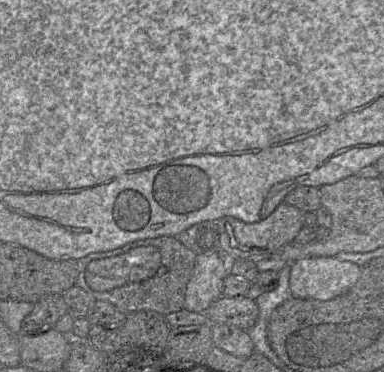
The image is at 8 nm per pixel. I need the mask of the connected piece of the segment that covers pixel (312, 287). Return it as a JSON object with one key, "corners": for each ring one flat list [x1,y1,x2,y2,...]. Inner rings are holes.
{"corners":[[333,256,307,257,290,262,292,297,331,300,346,293,359,279,361,267]]}

